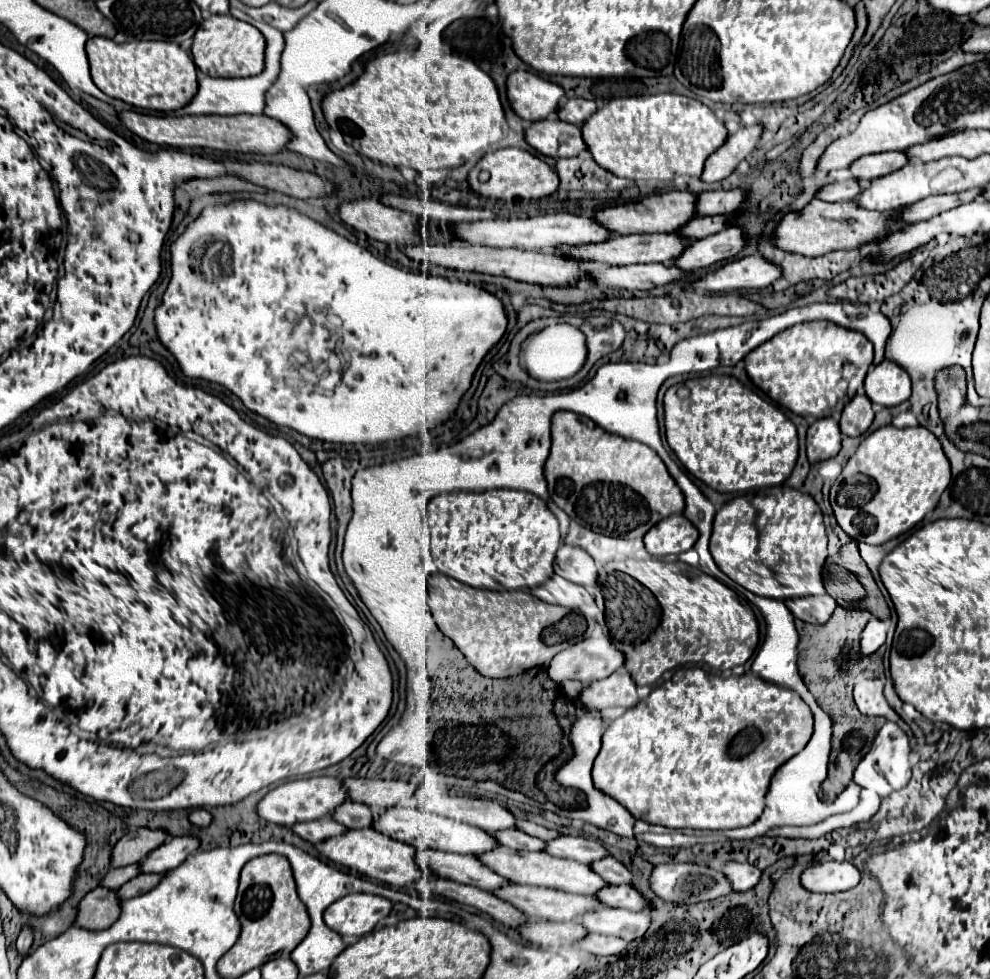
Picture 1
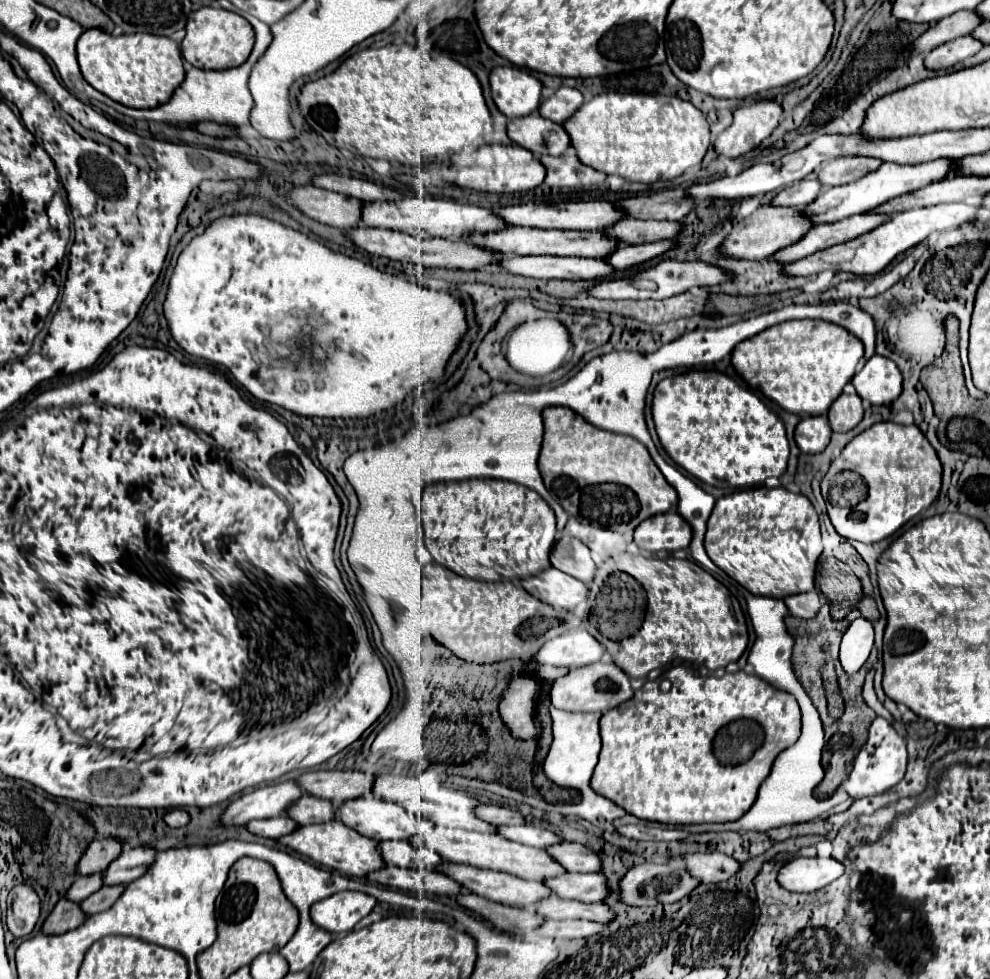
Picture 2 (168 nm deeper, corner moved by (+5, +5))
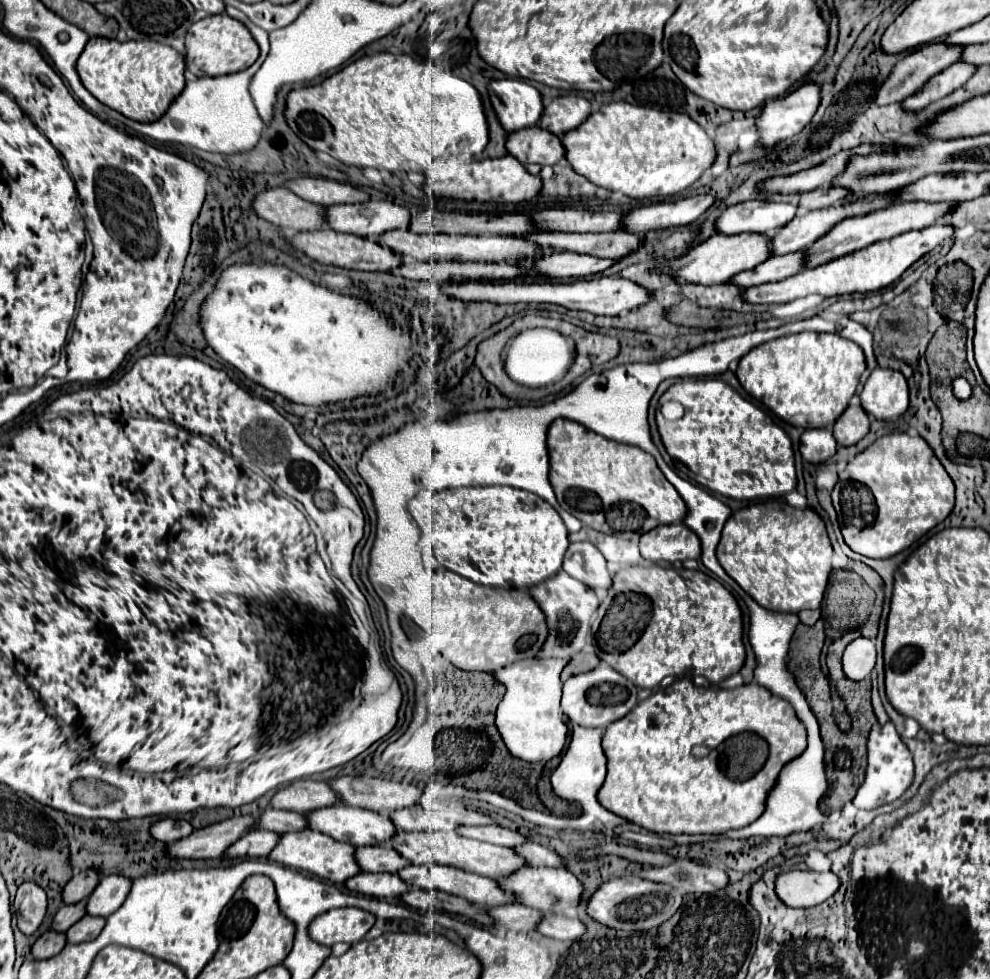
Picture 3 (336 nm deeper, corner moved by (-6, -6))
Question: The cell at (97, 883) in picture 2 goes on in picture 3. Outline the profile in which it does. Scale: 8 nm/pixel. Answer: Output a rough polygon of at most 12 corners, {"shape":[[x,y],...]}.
{"shape":[[85,901],[63,905],[51,931],[65,933],[85,915]]}

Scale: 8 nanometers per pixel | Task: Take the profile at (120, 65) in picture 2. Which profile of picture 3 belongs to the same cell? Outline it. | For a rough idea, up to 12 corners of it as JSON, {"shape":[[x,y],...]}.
{"shape":[[91,37],[79,79],[141,123],[185,87],[183,55],[147,39]]}

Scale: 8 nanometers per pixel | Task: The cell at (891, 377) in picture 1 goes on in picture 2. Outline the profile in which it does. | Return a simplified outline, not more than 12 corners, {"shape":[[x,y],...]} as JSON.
{"shape":[[876,354],[854,374],[862,400],[888,406],[902,392],[902,374]]}

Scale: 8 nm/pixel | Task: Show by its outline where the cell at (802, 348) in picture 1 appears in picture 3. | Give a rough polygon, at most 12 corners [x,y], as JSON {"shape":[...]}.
{"shape":[[797,333],[751,349],[741,387],[789,425],[833,427],[859,345]]}

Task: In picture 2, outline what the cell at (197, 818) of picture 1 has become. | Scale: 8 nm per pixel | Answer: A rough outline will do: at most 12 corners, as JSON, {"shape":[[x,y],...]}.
{"shape":[[170,810],[164,822],[172,828],[186,826],[190,814],[186,810]]}

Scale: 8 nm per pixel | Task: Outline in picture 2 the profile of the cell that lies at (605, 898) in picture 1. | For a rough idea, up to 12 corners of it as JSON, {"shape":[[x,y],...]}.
{"shape":[[562,874],[544,882],[560,898],[604,902],[604,874]]}

